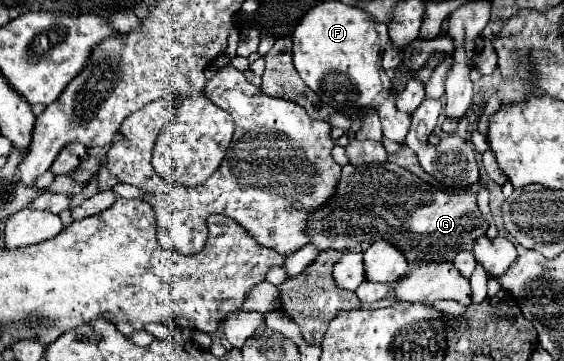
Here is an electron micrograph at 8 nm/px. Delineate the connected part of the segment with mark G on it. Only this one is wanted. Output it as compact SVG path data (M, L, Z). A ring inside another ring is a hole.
M364 164L364 166L344 166L334 196L318 210L308 214L308 228L306 236L310 244L318 250L354 250L360 248L362 242L378 242L388 240L392 242L408 260L408 268L420 268L424 264L434 262L450 262L460 250L468 250L468 236L478 236L480 228L476 222L480 220L480 210L476 206L476 196L472 192L464 194L444 194L436 190L436 186L422 182L412 172L392 164Z

